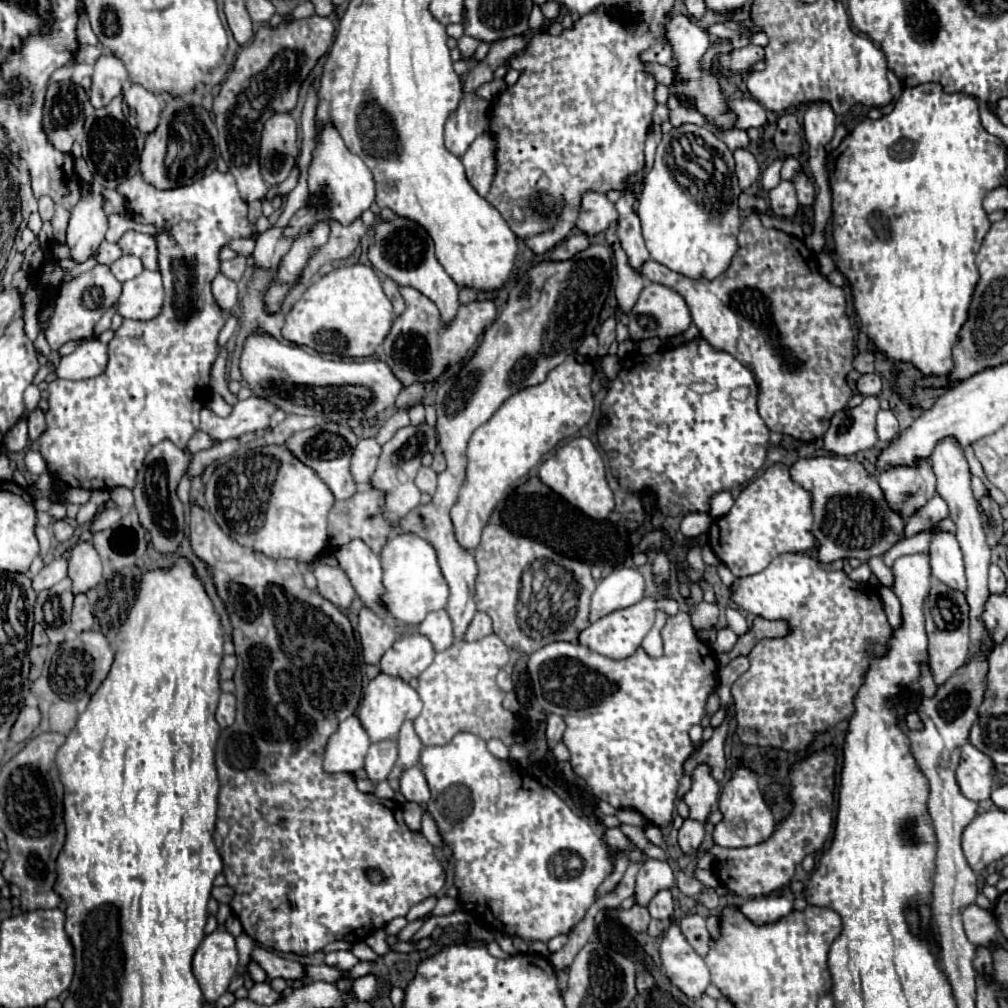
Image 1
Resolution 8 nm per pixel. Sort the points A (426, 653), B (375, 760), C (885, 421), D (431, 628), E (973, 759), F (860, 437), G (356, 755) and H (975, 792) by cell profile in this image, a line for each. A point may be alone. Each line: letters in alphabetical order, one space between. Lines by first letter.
A
B
C
D
E H
F
G

